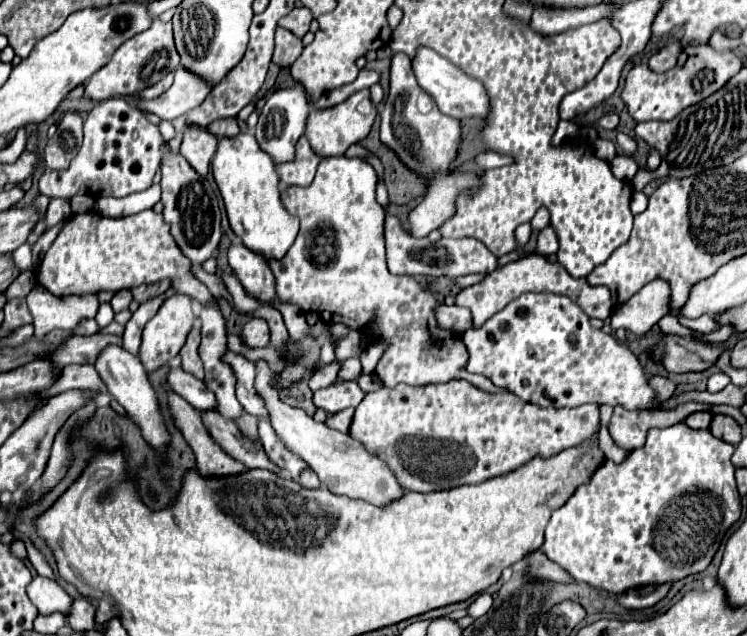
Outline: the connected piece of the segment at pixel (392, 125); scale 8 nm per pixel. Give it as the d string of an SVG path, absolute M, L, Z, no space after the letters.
M397 53L391 63L391 89L381 113L381 143L387 145L409 171L429 181L423 201L409 213L411 233L415 237L427 237L433 229L439 229L445 219L455 215L459 193L469 193L481 185L481 173L457 173L451 169L461 145L461 123L437 109L435 99L419 87L411 61L403 53Z

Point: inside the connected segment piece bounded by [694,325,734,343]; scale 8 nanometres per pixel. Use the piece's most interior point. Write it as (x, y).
(722, 334)

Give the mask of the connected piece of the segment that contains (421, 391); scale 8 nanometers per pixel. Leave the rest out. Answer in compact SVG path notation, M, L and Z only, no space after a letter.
M447 381L439 385L397 385L393 389L379 387L365 395L361 405L355 411L353 427L349 435L369 447L373 455L385 459L391 471L397 475L397 481L407 491L443 491L469 483L483 483L491 477L509 473L521 465L525 465L535 455L551 457L567 447L575 447L593 435L599 429L599 407L597 405L581 405L581 407L565 407L565 409L541 409L533 407L533 403L521 401L517 395L503 393L487 393L473 387L469 381Z

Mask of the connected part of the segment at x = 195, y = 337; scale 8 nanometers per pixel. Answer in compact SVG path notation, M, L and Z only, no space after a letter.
M191 329L187 335L187 343L183 345L179 357L181 357L181 367L183 371L195 375L197 379L203 379L205 371L203 371L203 363L199 357L199 343L201 343L201 333L197 329Z

